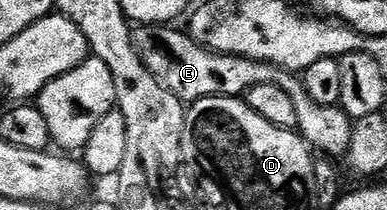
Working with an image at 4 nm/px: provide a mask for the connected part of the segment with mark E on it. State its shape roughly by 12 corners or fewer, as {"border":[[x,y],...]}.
{"border":[[139,24],[137,56],[185,104],[257,84],[289,92],[312,151],[344,157],[353,120],[294,73]]}

